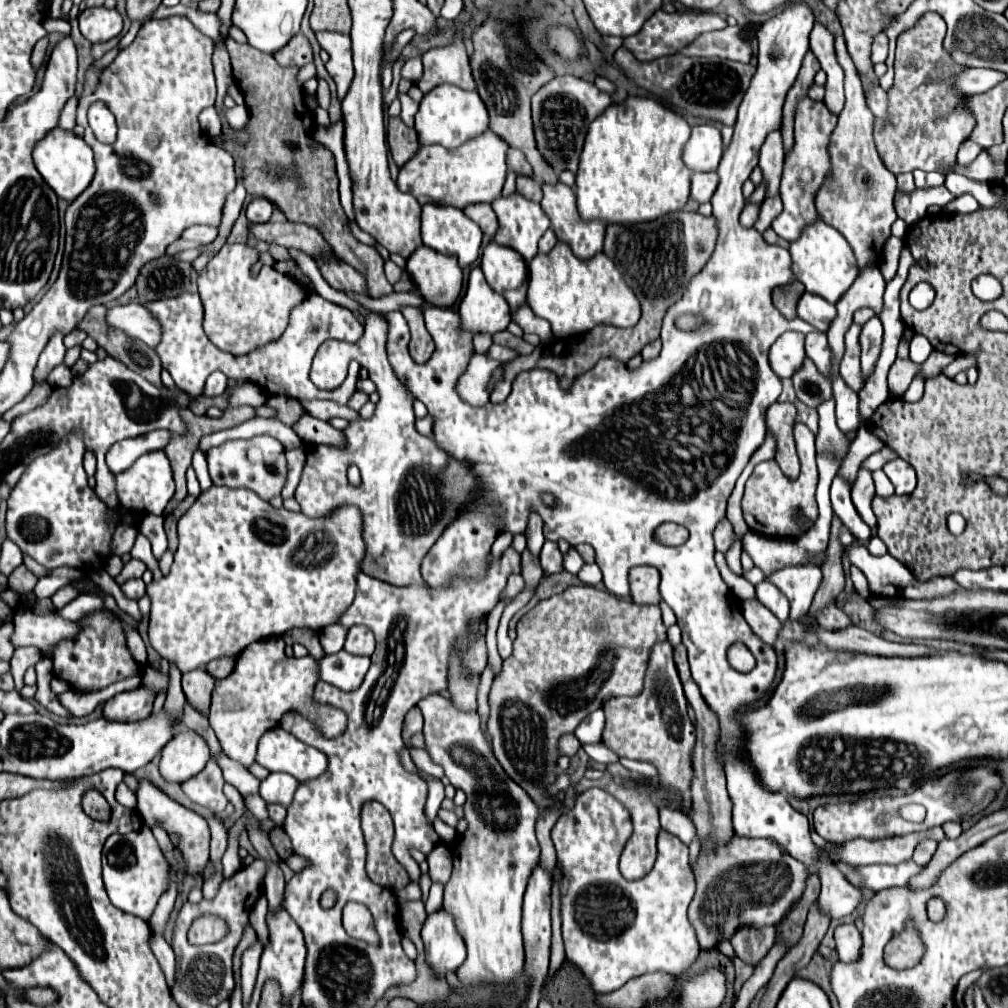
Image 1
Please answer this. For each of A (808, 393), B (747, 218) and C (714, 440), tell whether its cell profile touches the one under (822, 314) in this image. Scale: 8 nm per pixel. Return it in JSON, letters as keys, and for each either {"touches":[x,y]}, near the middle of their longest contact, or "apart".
{"A":"apart","B":"apart","C":{"touches":[807,322]}}

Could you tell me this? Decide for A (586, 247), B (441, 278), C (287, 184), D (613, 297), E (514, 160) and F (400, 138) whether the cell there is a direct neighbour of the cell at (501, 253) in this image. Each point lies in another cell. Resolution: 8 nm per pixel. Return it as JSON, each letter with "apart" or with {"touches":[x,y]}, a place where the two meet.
{"A":"apart","B":"apart","C":"apart","D":{"touches":[527,282]},"E":"apart","F":"apart"}

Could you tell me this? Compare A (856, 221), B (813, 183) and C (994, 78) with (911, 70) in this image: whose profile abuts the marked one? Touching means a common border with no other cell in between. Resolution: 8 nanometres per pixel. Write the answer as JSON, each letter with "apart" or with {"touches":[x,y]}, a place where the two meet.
{"A":{"touches":[877,151]},"B":"apart","C":{"touches":[953,83]}}

